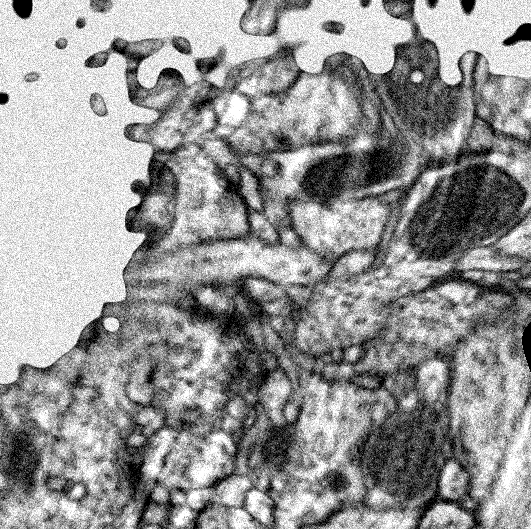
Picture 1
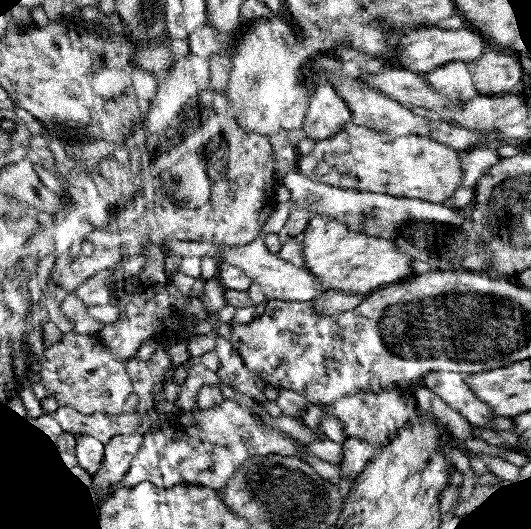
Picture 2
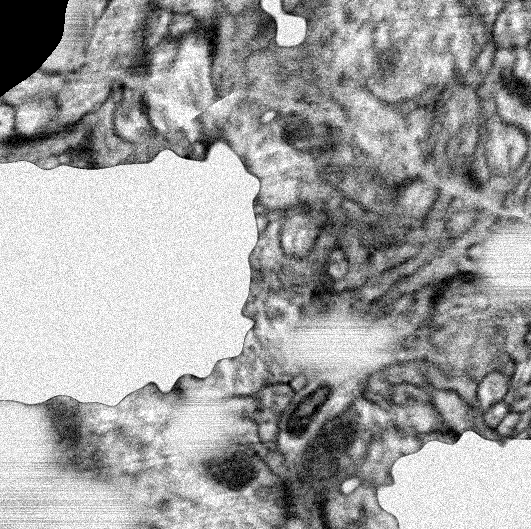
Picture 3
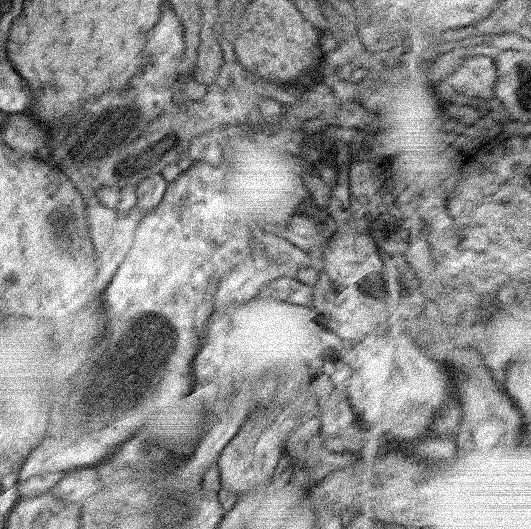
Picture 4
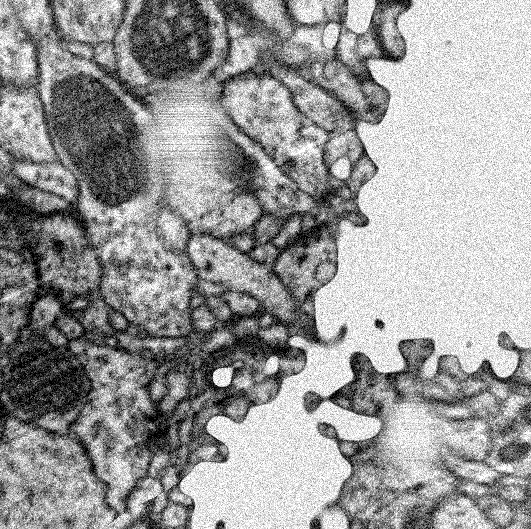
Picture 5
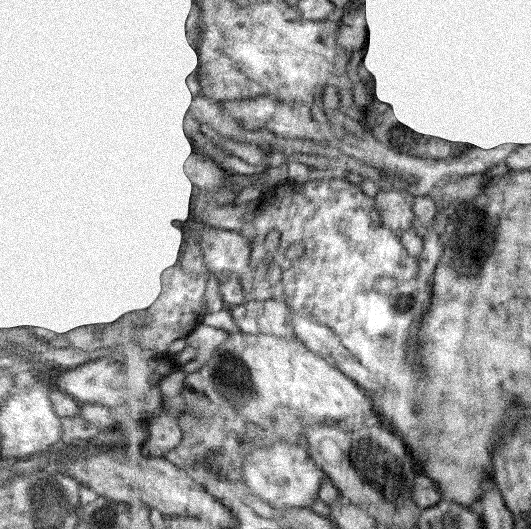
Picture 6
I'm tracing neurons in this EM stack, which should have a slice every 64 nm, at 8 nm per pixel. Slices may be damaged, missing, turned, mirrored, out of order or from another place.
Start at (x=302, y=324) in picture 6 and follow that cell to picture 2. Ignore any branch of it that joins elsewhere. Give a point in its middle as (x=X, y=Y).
(x=280, y=282)

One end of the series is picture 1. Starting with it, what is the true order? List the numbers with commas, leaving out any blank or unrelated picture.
1, 5, 2, 4, 3, 6

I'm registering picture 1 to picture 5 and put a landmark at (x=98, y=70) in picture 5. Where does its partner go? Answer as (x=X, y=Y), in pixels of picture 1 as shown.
(x=484, y=154)

